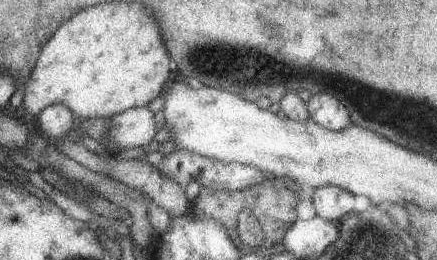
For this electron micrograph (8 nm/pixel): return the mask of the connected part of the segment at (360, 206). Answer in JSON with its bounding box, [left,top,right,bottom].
[309,185,368,222]

